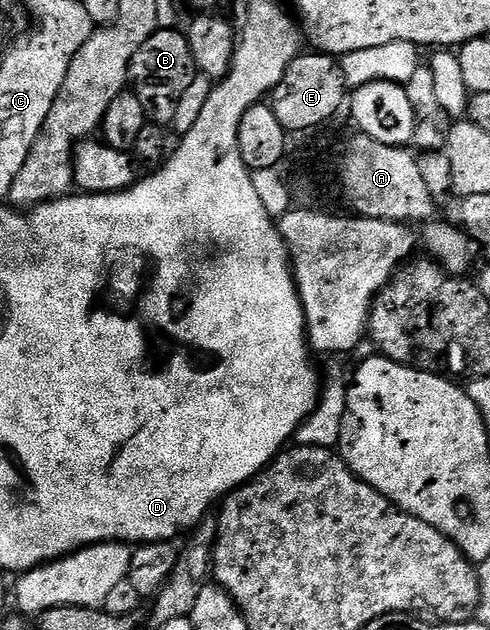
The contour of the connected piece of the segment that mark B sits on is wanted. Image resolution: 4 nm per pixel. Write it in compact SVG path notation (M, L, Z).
M161 27L138 49L130 62L128 82L130 90L142 102L145 121L149 124L171 125L178 111L182 94L189 89L191 80L198 75L196 63L190 54L188 37L183 31Z

